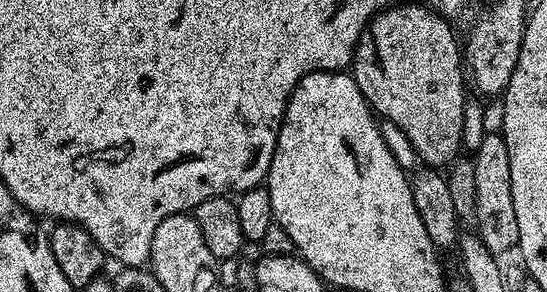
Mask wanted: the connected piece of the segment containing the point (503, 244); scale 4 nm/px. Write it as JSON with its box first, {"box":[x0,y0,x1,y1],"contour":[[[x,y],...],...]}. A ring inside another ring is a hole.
{"box":[472,132,519,255],"contour":[[[486,132],[483,143],[472,158],[475,167],[475,191],[477,192],[476,224],[481,225],[479,236],[494,255],[508,249],[516,250],[519,239],[519,223],[515,219],[515,203],[511,191],[511,163],[507,155],[505,139],[500,132]]]}

